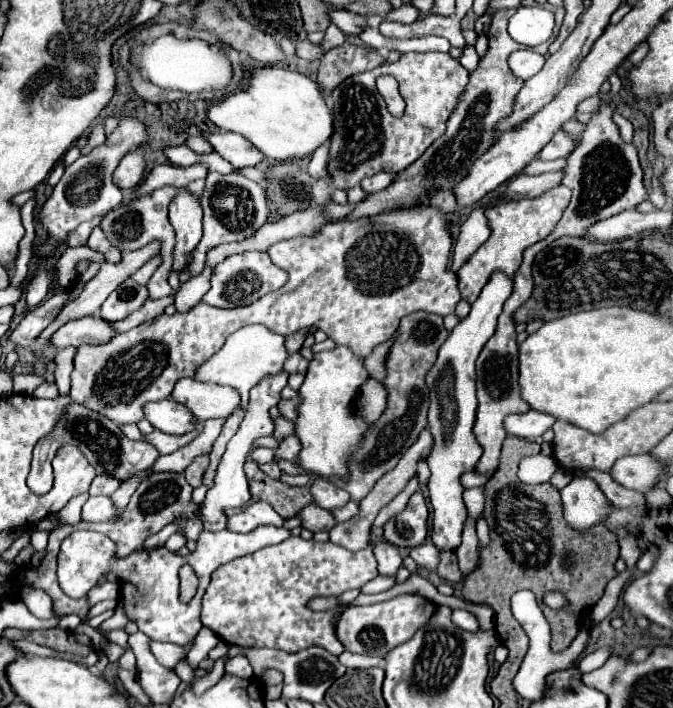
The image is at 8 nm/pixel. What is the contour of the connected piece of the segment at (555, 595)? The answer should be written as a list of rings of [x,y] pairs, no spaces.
[[[550,590],[550,592],[544,592],[544,598],[542,598],[544,606],[552,608],[552,610],[564,610],[570,606],[568,598],[560,592],[560,590]]]

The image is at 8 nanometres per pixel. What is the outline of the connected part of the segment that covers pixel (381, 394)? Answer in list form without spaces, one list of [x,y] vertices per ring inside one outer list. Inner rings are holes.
[[[370,378],[358,392],[356,408],[358,414],[364,414],[362,418],[376,422],[386,410],[386,388],[378,380]]]

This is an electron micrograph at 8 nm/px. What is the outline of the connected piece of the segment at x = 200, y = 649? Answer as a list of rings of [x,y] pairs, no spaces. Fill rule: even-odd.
[[[202,628],[202,630],[198,632],[198,636],[194,638],[194,644],[192,644],[190,652],[186,654],[186,660],[190,662],[190,666],[192,666],[192,668],[198,668],[198,664],[206,658],[206,654],[208,654],[218,642],[220,642],[218,634],[214,634],[214,632],[208,630],[208,628]]]

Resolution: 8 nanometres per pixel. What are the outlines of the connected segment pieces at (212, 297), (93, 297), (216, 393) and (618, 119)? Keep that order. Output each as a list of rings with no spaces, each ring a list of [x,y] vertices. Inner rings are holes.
[[[244,252],[238,256],[230,256],[224,262],[220,262],[214,272],[212,272],[212,288],[204,294],[204,302],[212,304],[212,306],[220,306],[220,308],[232,308],[232,306],[246,306],[252,304],[254,300],[262,298],[264,294],[278,290],[286,284],[288,276],[282,268],[274,266],[268,260],[266,252]]]
[[[148,244],[146,248],[142,248],[142,250],[122,250],[122,260],[120,262],[104,262],[102,266],[100,266],[100,272],[90,280],[90,282],[86,282],[86,286],[84,286],[84,290],[80,292],[80,296],[76,298],[76,300],[72,300],[60,314],[58,314],[58,318],[42,332],[42,336],[38,338],[38,342],[42,342],[42,344],[48,344],[48,340],[50,340],[50,336],[62,326],[62,324],[66,324],[68,320],[74,320],[74,318],[82,318],[82,316],[88,316],[88,314],[94,314],[96,310],[100,310],[100,306],[102,306],[102,302],[108,298],[108,294],[112,292],[112,290],[116,290],[116,286],[118,284],[122,284],[130,274],[134,274],[142,264],[146,264],[152,256],[156,256],[158,254],[158,248],[160,248],[160,244]]]
[[[180,378],[170,396],[194,412],[198,420],[228,418],[240,404],[240,396],[234,388],[214,382],[198,382],[194,378]]]
[[[617,112],[613,113],[612,119],[618,126],[622,139],[626,143],[631,143],[634,135],[634,128],[632,123]]]

